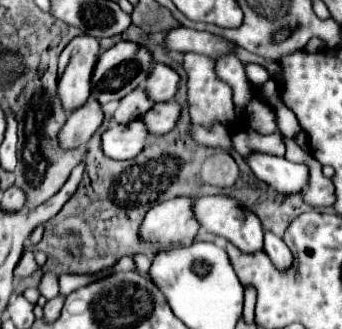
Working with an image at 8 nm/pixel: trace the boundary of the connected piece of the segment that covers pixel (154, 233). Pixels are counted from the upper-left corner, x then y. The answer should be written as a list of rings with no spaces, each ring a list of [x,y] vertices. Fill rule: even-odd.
[[[178,196],[150,208],[142,222],[142,240],[150,240],[160,246],[172,246],[182,240],[192,240],[198,234],[198,220],[194,218],[194,200]]]

